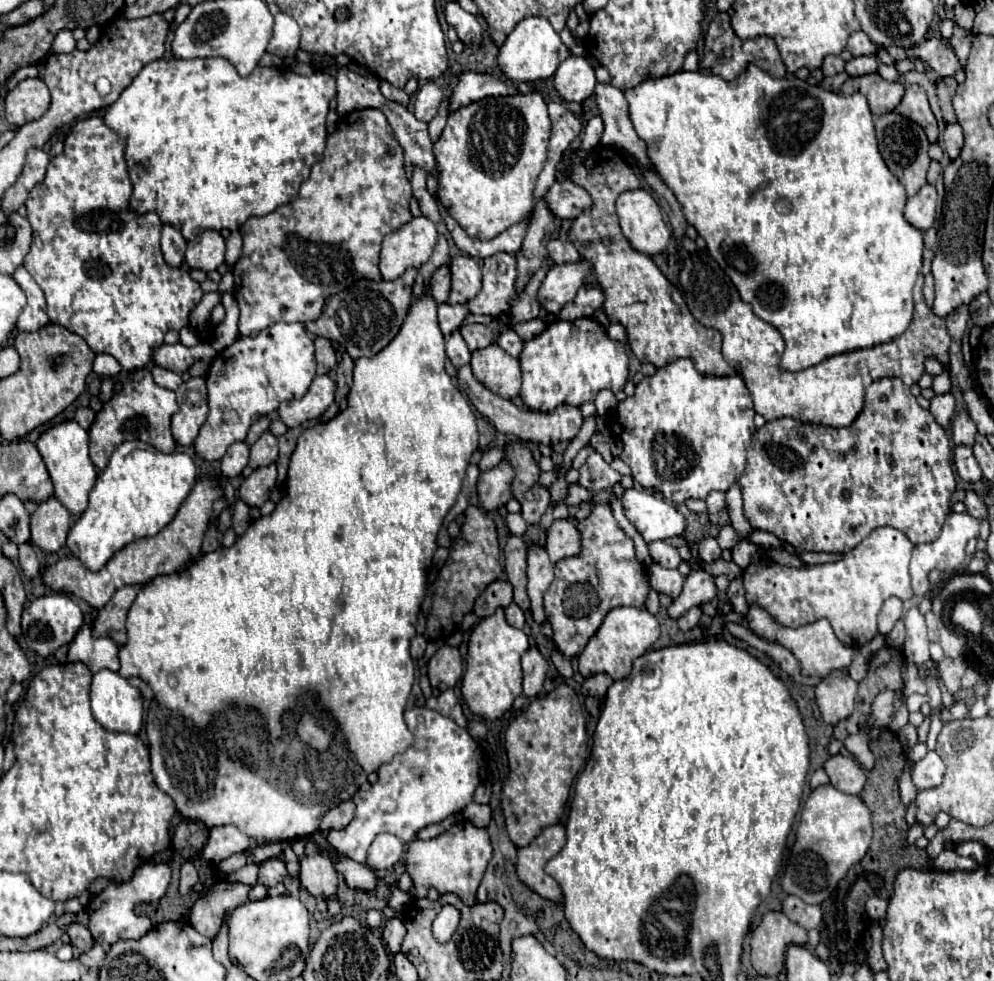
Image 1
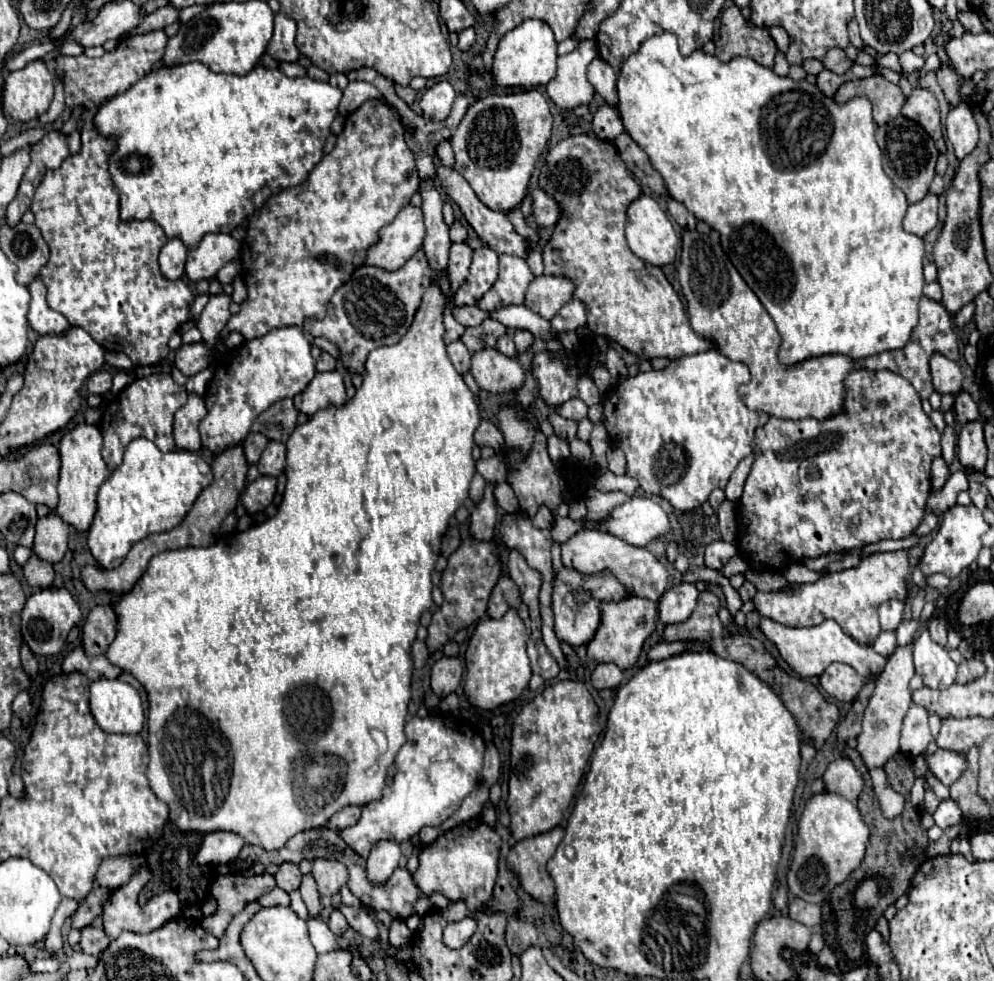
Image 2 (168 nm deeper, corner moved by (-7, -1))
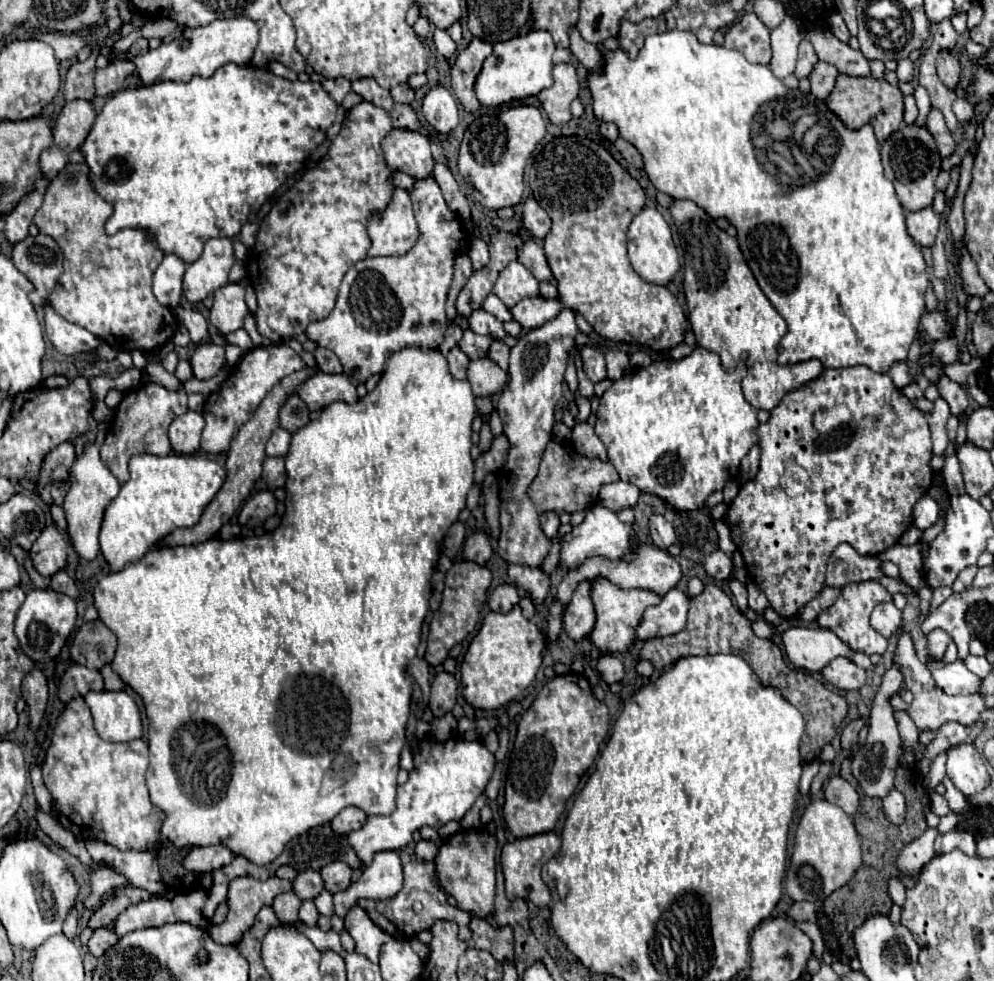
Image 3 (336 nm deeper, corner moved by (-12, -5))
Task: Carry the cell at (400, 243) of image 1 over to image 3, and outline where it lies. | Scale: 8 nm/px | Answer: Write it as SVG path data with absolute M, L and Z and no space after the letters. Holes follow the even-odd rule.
M396 189L388 211L382 215L372 215L368 233L372 239L368 257L402 257L414 247L420 231L408 191Z

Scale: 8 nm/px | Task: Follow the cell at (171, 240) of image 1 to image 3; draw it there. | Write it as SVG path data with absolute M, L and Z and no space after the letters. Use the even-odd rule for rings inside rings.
M174 253L166 255L164 261L158 265L158 269L154 273L152 291L162 305L166 305L170 309L180 305L184 271L186 271L186 263Z

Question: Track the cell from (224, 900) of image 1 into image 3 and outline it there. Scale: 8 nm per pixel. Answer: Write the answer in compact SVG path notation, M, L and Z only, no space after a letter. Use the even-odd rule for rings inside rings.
M238 877L238 879L234 879L230 883L230 887L228 887L228 917L220 925L210 925L208 933L220 945L236 945L242 939L244 931L254 923L254 917L258 915L260 907L272 905L274 897L280 895L280 893L286 893L286 891L292 891L292 883L288 879L278 879L278 877L270 877L266 881L258 881L254 877Z

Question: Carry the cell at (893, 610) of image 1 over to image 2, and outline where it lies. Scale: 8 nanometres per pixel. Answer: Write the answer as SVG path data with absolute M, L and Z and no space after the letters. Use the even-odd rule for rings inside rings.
M887 601L879 605L879 623L883 631L895 631L903 619L903 601Z

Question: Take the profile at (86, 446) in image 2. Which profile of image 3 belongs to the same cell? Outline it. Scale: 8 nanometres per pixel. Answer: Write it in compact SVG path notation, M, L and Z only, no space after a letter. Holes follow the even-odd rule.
M98 423L96 439L86 445L84 453L76 457L76 461L70 469L70 491L68 491L68 495L64 499L64 505L62 505L66 521L68 521L68 535L72 539L72 545L78 551L78 555L82 559L88 559L88 561L92 561L98 555L98 549L100 549L98 533L100 533L100 523L102 523L104 509L120 491L118 479L110 473L110 469L100 459L100 447L102 447L104 439L106 439L106 425Z

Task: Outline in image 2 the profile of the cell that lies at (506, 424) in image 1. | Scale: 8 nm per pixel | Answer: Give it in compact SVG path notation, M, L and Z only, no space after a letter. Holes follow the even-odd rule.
M575 397L575 399L565 401L565 403L559 407L559 413L561 413L565 419L573 419L573 421L579 423L581 419L587 417L587 405L585 405L579 397Z

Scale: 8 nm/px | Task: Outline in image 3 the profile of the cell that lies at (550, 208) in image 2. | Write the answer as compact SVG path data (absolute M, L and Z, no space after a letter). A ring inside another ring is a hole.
M528 197L524 201L524 215L522 215L524 227L526 231L536 239L544 239L552 227L552 219L548 217L548 213L538 205L538 201L534 197Z

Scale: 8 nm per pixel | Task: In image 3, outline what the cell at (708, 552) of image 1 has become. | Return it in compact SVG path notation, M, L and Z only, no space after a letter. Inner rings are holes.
M714 551L708 559L706 559L706 563L704 563L704 569L706 569L706 573L710 575L710 577L714 577L714 579L730 579L730 573L732 573L732 561L730 561L730 557L724 553L724 551Z

